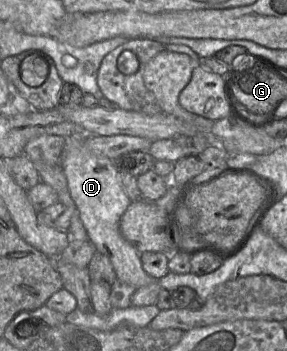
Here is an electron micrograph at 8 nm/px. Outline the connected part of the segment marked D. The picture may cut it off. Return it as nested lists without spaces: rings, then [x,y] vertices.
[[[74,133],[65,139],[61,154],[61,167],[68,183],[71,198],[87,231],[89,241],[98,252],[110,259],[117,280],[136,289],[157,281],[144,271],[140,259],[141,253],[120,232],[120,219],[132,201],[123,190],[119,170],[115,162],[89,151],[85,146],[84,134]]]

